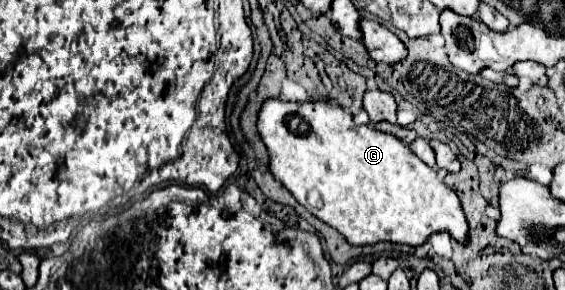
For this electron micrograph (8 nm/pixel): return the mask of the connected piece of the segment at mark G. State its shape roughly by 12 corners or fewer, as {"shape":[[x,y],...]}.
{"shape":[[267,99],[273,177],[347,243],[465,243],[455,191],[333,101]]}

